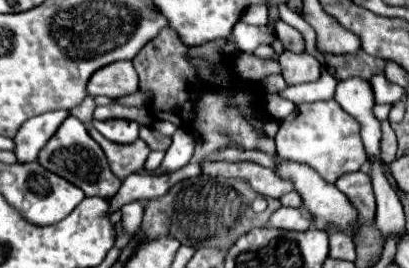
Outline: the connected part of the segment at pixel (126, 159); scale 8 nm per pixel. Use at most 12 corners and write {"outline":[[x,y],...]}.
{"outline":[[95,127],[101,145],[119,179],[141,171],[151,151],[141,139],[131,145],[107,141]]}

